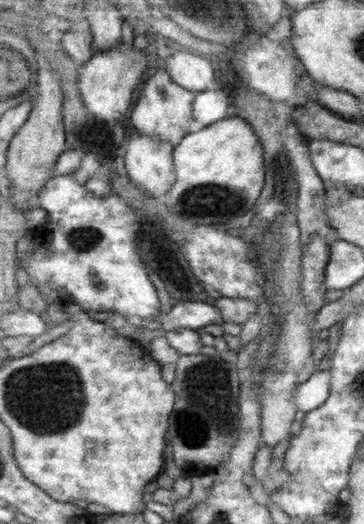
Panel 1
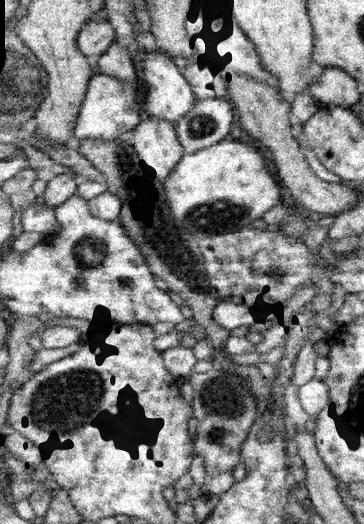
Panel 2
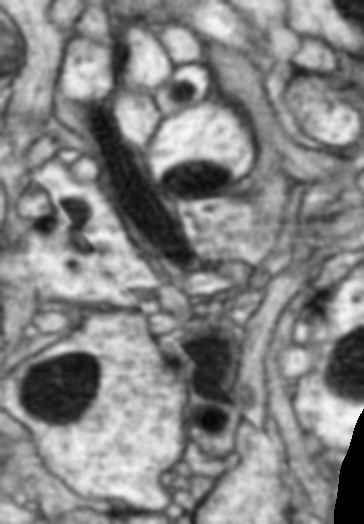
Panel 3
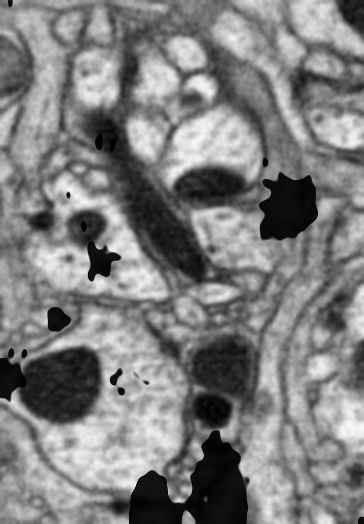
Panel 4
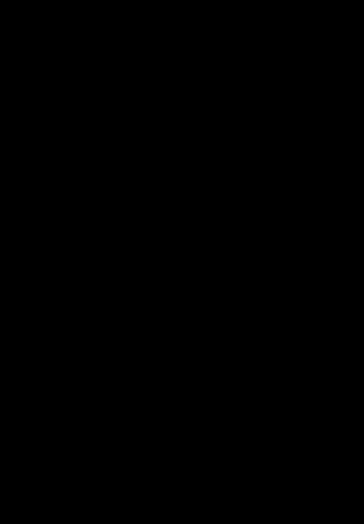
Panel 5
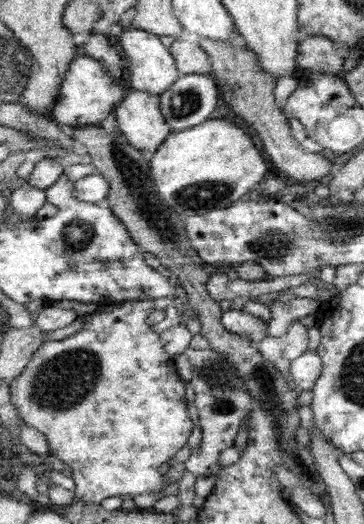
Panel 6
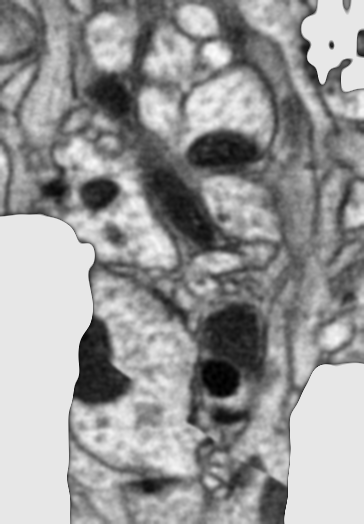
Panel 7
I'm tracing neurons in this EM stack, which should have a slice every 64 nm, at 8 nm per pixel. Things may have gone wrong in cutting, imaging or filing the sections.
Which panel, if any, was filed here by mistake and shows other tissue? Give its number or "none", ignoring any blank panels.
none

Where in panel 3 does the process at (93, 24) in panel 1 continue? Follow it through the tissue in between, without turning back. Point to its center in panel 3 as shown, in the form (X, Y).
(96, 23)

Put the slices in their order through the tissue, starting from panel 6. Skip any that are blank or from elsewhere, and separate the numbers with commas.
6, 2, 3, 4, 7, 1

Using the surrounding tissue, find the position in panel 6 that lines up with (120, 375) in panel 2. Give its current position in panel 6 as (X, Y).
(115, 354)

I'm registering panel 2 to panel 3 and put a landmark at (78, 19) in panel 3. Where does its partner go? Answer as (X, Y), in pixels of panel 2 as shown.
(101, 53)

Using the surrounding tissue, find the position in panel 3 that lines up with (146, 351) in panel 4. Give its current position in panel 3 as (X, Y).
(146, 358)

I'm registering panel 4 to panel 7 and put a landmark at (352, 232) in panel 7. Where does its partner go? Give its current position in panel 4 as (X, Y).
(342, 262)

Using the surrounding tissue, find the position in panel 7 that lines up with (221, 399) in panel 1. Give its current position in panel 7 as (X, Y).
(247, 345)

